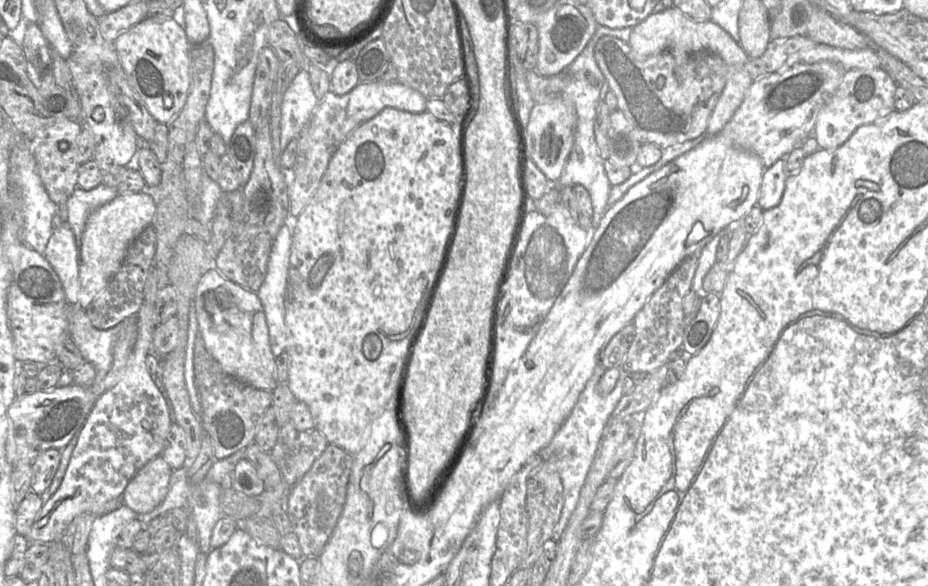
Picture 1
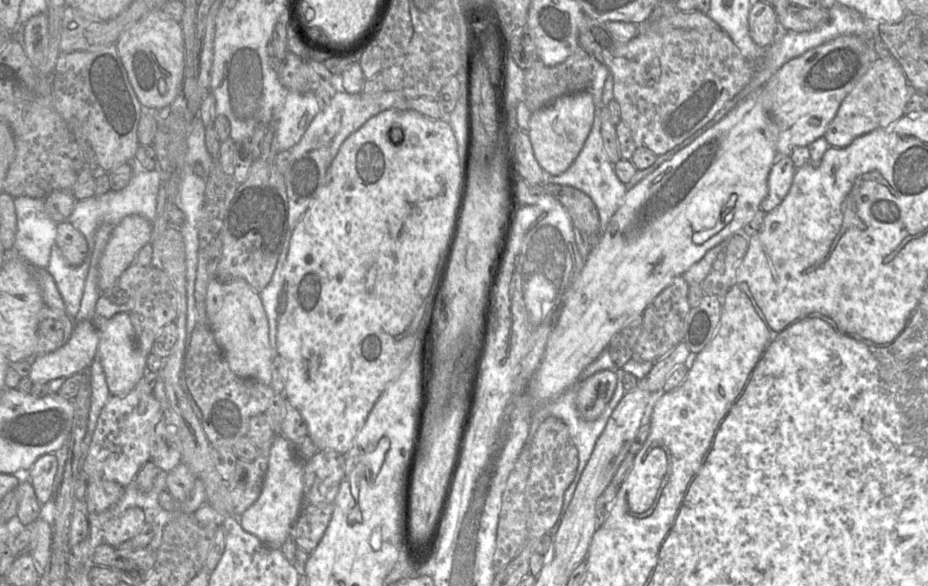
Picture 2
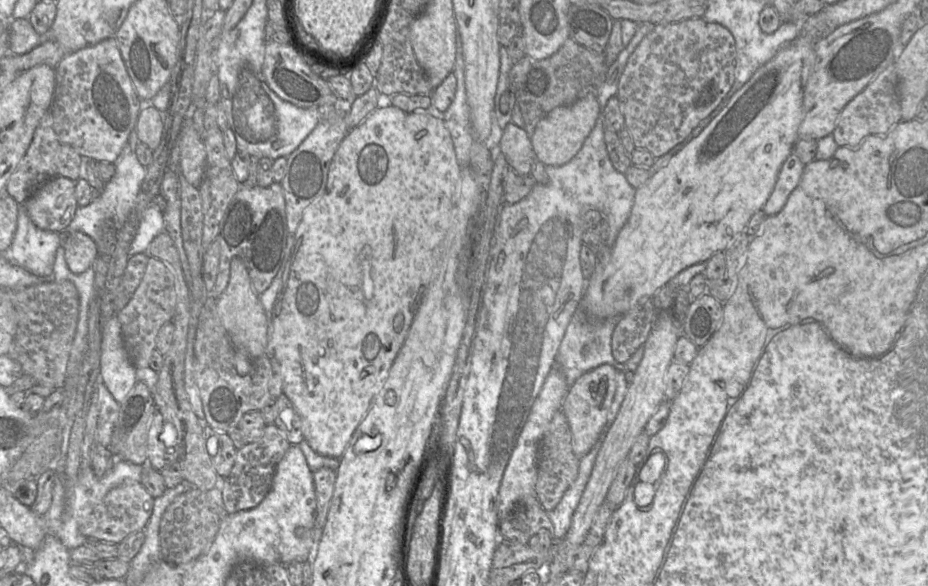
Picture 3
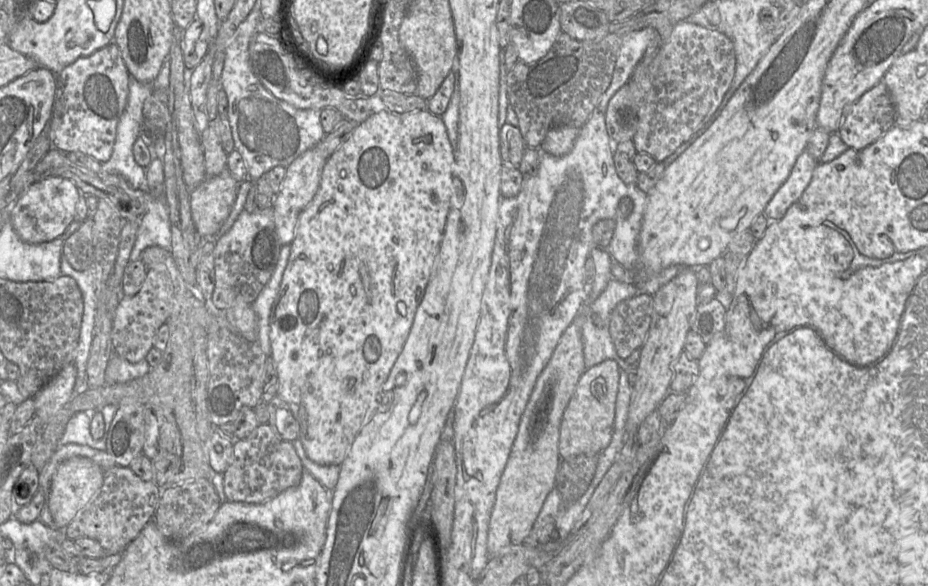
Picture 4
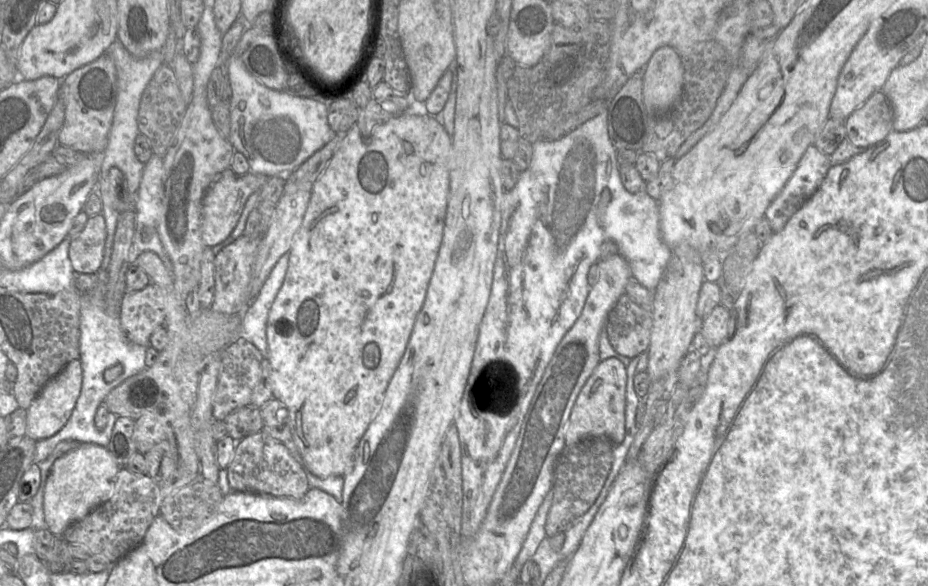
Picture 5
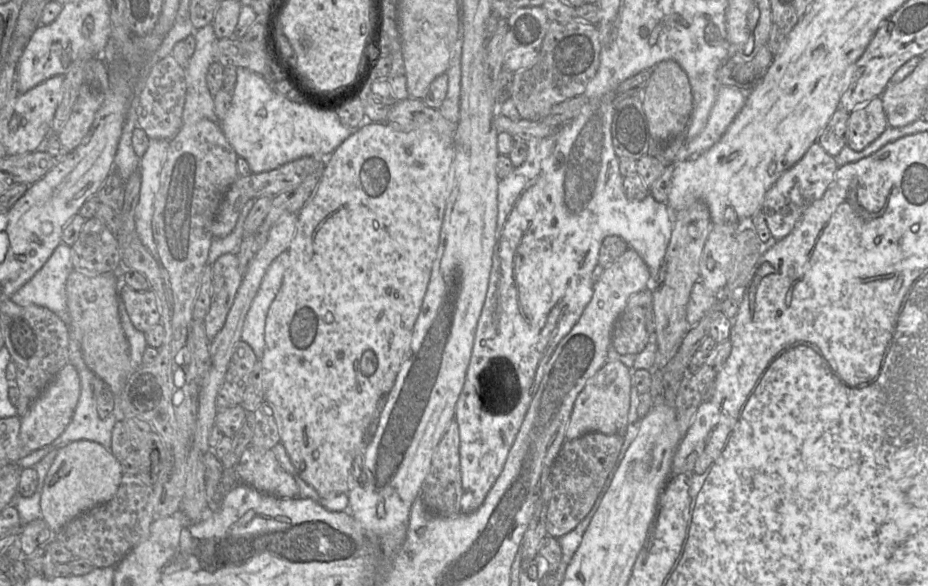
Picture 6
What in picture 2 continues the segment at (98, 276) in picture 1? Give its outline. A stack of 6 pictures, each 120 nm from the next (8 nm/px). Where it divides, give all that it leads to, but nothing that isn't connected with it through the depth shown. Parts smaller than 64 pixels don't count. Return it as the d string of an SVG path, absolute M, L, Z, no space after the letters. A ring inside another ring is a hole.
M137 214L126 216L112 228L99 261L98 287L101 292L113 286L140 248L151 242L152 232L153 222Z

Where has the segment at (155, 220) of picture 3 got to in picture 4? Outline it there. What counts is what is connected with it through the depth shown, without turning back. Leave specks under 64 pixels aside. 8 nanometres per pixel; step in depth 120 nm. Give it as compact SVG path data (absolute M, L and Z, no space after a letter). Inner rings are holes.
M153 195L140 218L130 261L141 259L143 251L150 246L160 246L171 250L172 233L167 203L163 197Z

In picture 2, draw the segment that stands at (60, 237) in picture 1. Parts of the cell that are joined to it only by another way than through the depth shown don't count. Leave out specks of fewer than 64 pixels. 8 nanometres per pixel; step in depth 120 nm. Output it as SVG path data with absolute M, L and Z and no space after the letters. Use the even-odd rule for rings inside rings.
M55 244L46 268L55 280L65 303L67 314L74 320L80 310L91 258L87 254L82 264L72 266L66 261L59 246Z

